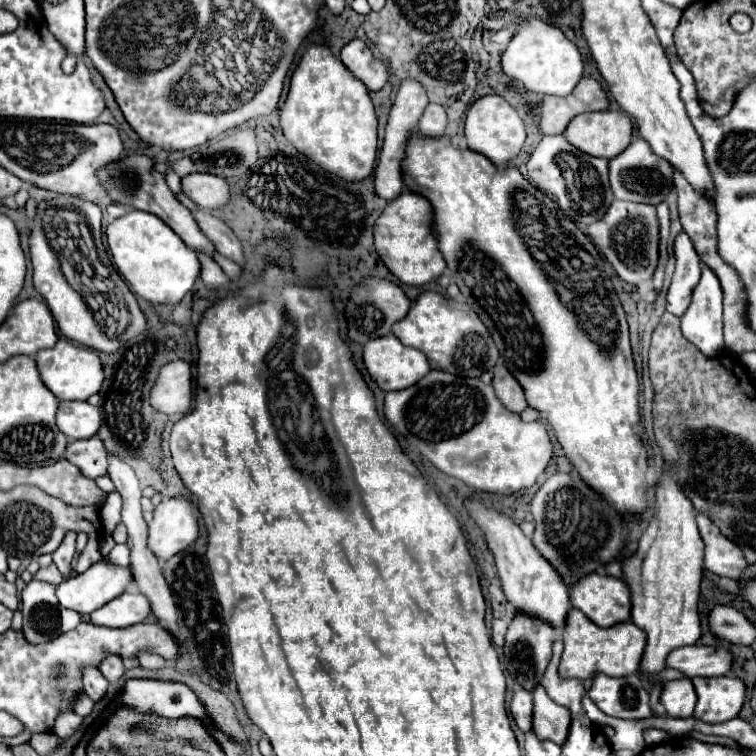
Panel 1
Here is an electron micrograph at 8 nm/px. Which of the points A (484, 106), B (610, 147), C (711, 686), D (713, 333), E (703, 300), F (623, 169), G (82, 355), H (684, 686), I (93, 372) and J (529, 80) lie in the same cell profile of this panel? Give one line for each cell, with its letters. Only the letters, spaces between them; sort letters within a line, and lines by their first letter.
A
B
C
D E
F
G I
H
J

